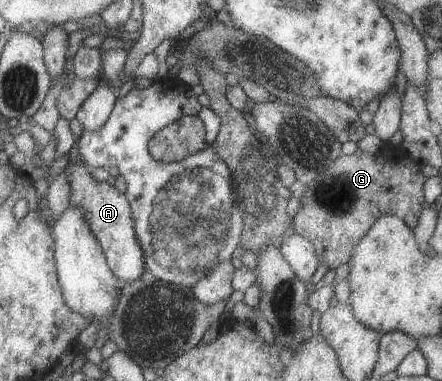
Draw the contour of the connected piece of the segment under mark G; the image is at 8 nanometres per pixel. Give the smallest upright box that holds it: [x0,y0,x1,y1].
[293,149,425,270]

